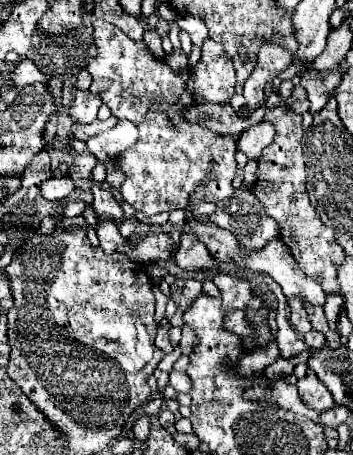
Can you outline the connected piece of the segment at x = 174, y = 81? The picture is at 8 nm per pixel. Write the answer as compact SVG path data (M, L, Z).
M94 18L92 24L96 56L88 62L88 72L92 74L90 90L102 96L114 116L136 122L140 130L136 146L118 156L120 168L126 174L126 180L120 186L122 198L138 212L156 216L174 208L186 208L192 190L208 176L212 182L208 186L206 202L228 198L234 180L234 138L218 138L204 126L188 124L182 118L182 112L196 102L228 102L228 74L234 70L232 58L228 58L228 54L220 54L220 44L206 40L202 46L202 60L196 70L174 74L168 64L154 60L142 40L130 40L118 26L100 18Z

